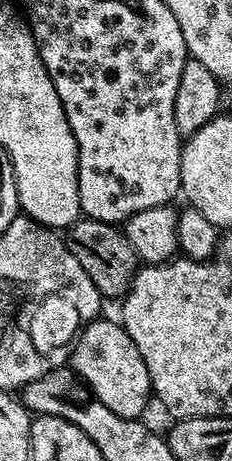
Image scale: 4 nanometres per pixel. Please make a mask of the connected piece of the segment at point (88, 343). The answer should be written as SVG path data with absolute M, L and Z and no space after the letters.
M99 316L82 327L69 351L68 362L83 378L81 381L93 401L104 404L104 408L110 408L121 418L141 419L145 405L152 397L150 377L140 348L132 344L132 336L128 336L121 321L109 322L105 316Z

